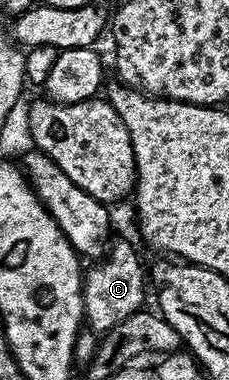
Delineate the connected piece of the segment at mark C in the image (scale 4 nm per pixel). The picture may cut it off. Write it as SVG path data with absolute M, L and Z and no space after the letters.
M116 238L105 247L104 256L87 265L82 275L82 316L85 325L98 336L106 334L116 324L120 324L120 320L128 320L128 316L147 305L147 267L146 270L142 267L142 262L128 239Z

